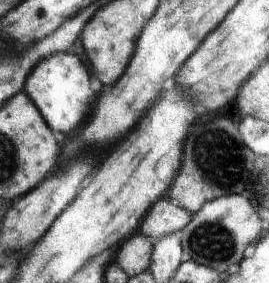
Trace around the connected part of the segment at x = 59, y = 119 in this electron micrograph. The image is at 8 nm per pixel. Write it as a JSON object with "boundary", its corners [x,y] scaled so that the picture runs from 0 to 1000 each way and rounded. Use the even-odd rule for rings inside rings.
{"boundary":[[[216,184],[216,191],[201,191],[201,198],[156,216],[104,279],[93,322],[115,336],[134,375],[145,375],[149,389],[164,389],[164,417],[178,417],[178,438],[208,466],[238,473],[234,488],[245,488],[245,473],[283,466],[297,452],[297,438],[335,410],[335,396],[349,389],[357,353],[364,353],[364,339],[357,339],[357,325],[342,311],[342,261],[335,261],[327,233],[312,226],[312,212],[290,191],[260,184]]]}

